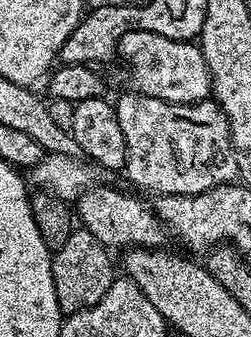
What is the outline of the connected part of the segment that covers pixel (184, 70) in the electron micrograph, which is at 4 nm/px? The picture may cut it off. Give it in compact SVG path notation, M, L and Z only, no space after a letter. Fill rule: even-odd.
M127 32L120 41L119 55L120 58L125 58L125 63L129 66L129 75L133 78L132 90L138 95L155 97L168 103L203 103L210 98L213 82L209 76L207 61L196 42L169 40L155 32Z

